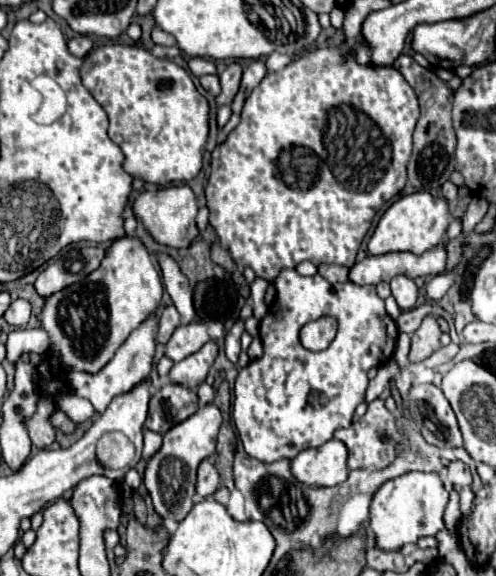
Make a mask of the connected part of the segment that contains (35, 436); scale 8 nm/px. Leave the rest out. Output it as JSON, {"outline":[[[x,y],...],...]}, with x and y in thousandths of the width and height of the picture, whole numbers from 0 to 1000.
{"outline":[[[85,682],[81,700],[77,700],[77,710],[73,710],[69,724],[52,738],[65,769],[73,776],[81,776],[81,780],[93,780],[93,776],[101,776],[113,766],[113,745],[101,734],[105,717],[109,717],[109,696],[101,693],[101,686],[89,686]]]}

